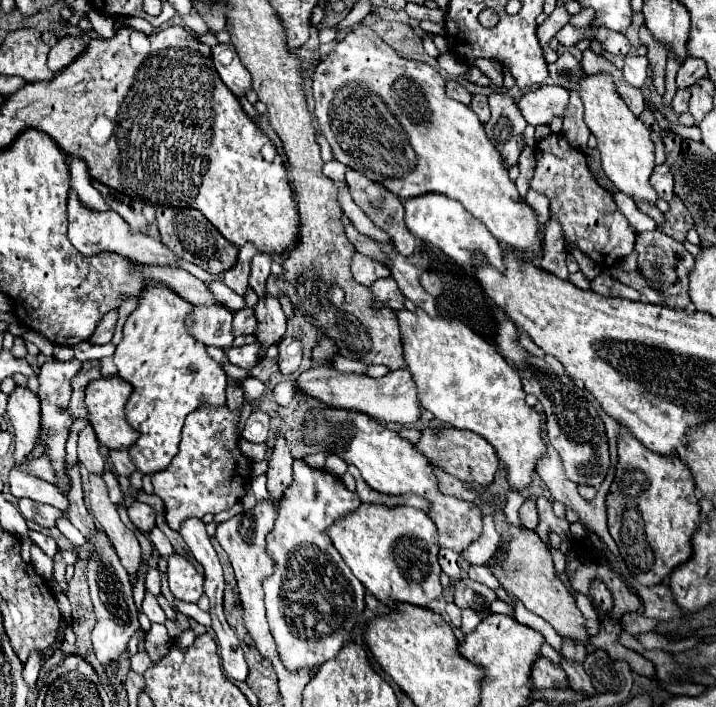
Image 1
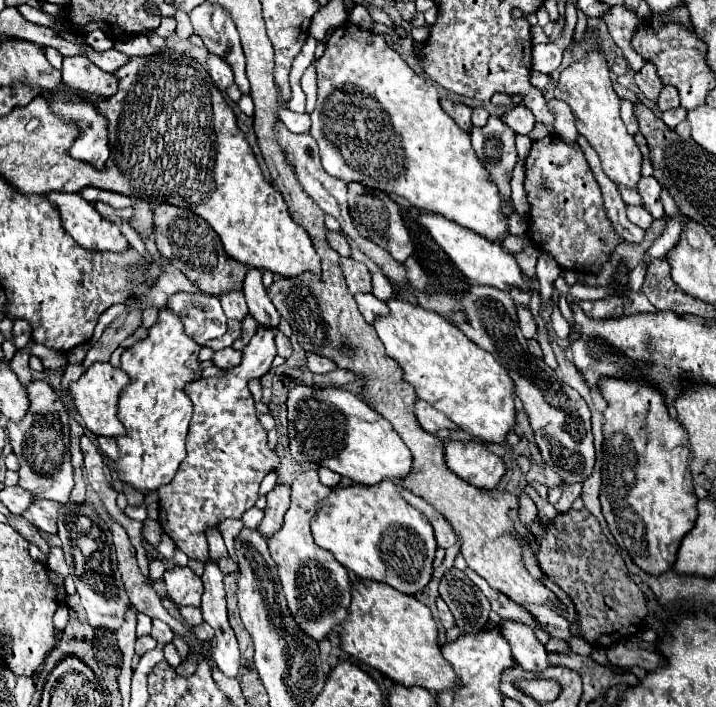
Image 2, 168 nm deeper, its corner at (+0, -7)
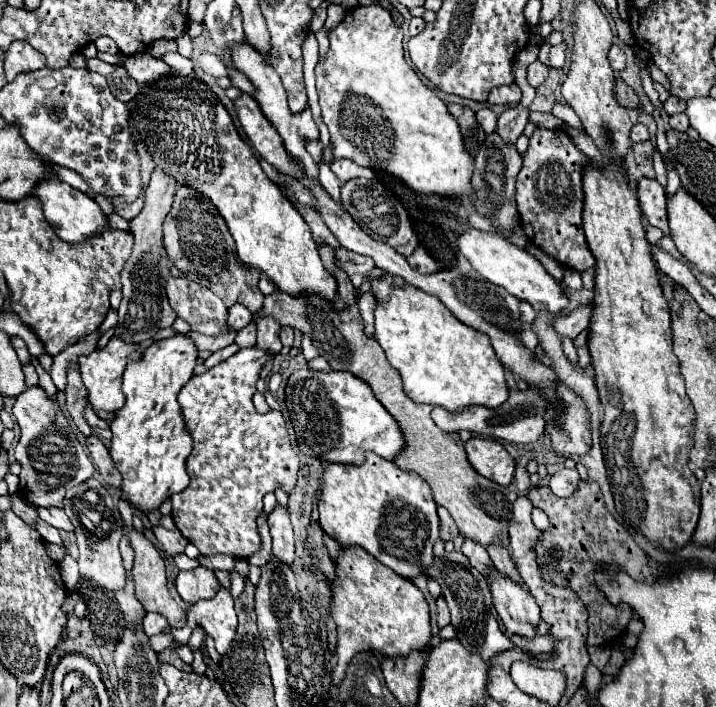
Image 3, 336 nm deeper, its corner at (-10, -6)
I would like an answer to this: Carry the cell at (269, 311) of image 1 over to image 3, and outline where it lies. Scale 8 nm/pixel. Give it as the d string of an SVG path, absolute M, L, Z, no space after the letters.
M260 347L242 349L224 363L208 369L204 375L194 375L178 395L182 415L194 439L194 449L186 461L190 485L184 491L174 493L170 497L172 519L180 529L180 533L192 545L196 545L200 555L204 557L224 553L236 559L248 559L260 547L256 517L262 513L262 497L274 491L276 487L282 487L286 493L290 493L290 489L296 483L298 455L292 451L282 415L278 411L260 415L252 403L252 397L256 393L256 383L260 379L260 371L272 357L274 357L272 351Z

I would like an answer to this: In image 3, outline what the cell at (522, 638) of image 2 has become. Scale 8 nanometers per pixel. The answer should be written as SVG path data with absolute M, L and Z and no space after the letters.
M498 571L488 575L488 583L494 597L494 607L510 635L520 635L524 639L534 639L536 627L540 623L540 607L536 605L534 597L516 587L510 579L504 579Z

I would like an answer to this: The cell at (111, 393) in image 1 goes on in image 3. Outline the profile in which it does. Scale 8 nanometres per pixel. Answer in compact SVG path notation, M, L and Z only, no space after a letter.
M112 337L104 349L94 351L92 355L78 361L82 381L84 381L86 389L88 389L88 403L92 405L92 409L96 411L96 415L100 419L112 421L116 417L116 411L122 409L124 395L120 391L120 385L122 385L124 367L128 363L132 363L132 361L138 361L140 357L142 357L142 351L138 351L138 345L126 345L122 339Z

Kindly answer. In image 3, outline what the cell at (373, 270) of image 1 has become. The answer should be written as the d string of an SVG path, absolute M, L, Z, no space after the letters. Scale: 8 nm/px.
M344 247L336 249L336 265L348 273L352 285L358 289L362 285L362 281L372 273L372 269L376 267L372 259L364 257L364 255L356 255Z

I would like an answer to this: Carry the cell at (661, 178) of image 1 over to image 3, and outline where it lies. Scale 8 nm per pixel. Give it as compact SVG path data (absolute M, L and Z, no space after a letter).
M638 179L638 201L642 213L648 217L650 225L658 227L664 235L670 233L668 229L668 211L666 211L666 193L664 187L656 179Z

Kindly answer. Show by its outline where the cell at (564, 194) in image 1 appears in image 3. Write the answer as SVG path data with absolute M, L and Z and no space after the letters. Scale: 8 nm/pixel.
M536 129L522 159L524 165L518 173L516 203L522 227L530 241L564 267L572 267L576 271L596 267L596 259L582 231L582 177L588 157L574 145L564 129Z

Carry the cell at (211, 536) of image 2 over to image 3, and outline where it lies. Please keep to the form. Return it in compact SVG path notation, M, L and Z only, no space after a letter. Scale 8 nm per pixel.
M218 554L210 557L204 557L200 555L198 557L198 561L201 566L207 567L214 571L224 570L231 572L235 564L235 558L223 554Z

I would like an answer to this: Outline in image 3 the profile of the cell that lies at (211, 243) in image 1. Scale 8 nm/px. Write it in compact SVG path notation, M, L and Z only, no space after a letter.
M180 185L176 189L172 211L164 221L164 247L168 251L168 257L182 271L184 277L200 283L202 287L208 287L228 307L232 307L234 303L242 303L252 313L256 313L262 307L264 295L258 289L260 271L240 263L234 239L224 219L208 199L200 197L190 187Z

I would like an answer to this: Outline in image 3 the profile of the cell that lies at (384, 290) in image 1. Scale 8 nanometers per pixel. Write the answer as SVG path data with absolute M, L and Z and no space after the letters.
M372 291L360 295L360 299L358 299L358 307L360 307L360 313L364 317L364 327L366 327L368 335L374 335L374 311L376 311L376 305L378 305L378 301L376 301Z

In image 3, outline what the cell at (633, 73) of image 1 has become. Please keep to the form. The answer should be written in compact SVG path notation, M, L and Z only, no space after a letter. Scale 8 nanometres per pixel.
M612 45L610 53L608 53L608 59L610 59L614 71L622 71L622 69L626 67L626 55L624 55L624 51L622 51L620 47L616 47L616 45Z

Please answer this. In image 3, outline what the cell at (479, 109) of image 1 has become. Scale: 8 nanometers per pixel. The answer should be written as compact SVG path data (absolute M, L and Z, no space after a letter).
M480 109L480 111L476 111L476 119L478 119L478 123L482 125L482 129L486 131L486 133L492 133L492 131L496 131L496 121L498 121L498 117L496 117L496 113L492 111L492 109Z

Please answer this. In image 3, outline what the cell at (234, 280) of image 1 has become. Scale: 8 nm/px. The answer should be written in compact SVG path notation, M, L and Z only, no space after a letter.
M236 303L230 307L230 315L228 315L228 325L234 329L242 329L252 321L252 313L248 311L248 307Z

